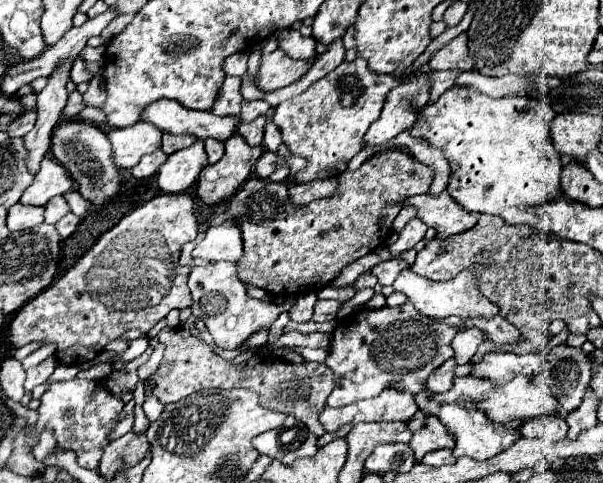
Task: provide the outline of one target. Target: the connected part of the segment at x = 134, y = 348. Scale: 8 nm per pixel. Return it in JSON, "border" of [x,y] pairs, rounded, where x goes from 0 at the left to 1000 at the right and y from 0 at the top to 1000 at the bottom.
{"border":[[[234,696],[214,710],[212,720],[202,729],[196,731],[186,745],[186,752],[204,745],[214,749],[227,739],[231,739],[247,716],[247,704],[242,696]]]}

